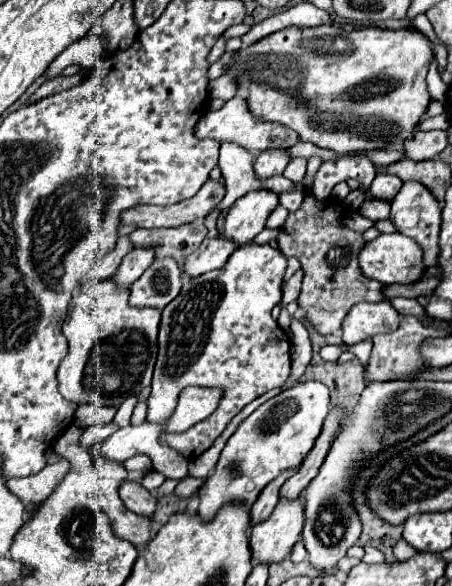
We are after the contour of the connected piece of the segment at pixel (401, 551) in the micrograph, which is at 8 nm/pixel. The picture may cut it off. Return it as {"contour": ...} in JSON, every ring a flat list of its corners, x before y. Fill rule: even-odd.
{"contour":[[403,538,393,546,393,554,395,554,395,558,397,560,407,560,407,558,411,558,411,556,415,556,415,548,411,548]]}

